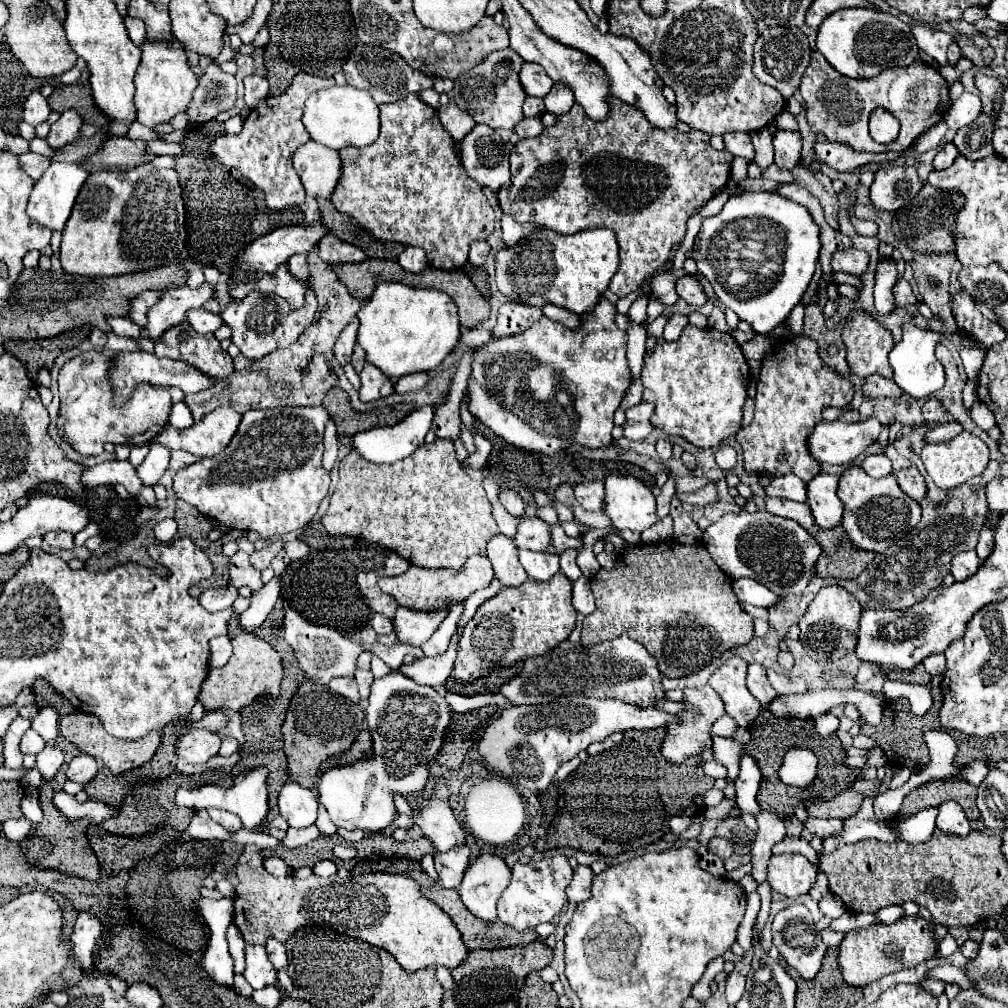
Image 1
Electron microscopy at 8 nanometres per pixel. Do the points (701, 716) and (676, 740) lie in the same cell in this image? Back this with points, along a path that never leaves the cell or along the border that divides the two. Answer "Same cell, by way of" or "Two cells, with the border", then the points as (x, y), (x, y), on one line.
Same cell, by way of (692, 732)

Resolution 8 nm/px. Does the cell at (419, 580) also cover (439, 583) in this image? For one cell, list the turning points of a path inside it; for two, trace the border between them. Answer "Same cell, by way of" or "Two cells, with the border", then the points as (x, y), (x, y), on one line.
Same cell, by way of (429, 581)

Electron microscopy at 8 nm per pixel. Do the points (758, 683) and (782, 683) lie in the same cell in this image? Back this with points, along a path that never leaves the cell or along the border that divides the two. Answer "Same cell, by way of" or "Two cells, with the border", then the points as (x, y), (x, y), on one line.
Two cells, with the border (767, 670), (768, 680), (770, 681), (772, 688), (774, 688), (774, 690), (776, 691), (777, 696)

